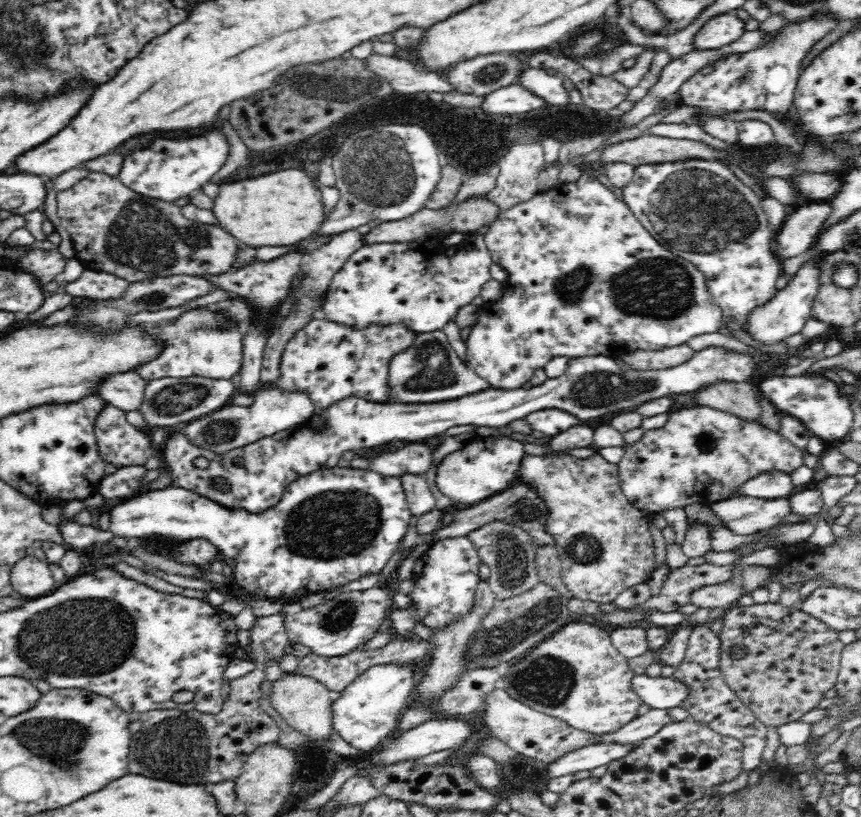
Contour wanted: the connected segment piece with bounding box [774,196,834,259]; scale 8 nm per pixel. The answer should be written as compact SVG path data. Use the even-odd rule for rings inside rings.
M834 196L822 202L801 202L788 216L775 236L775 252L780 259L806 252L814 243L821 226L832 214Z

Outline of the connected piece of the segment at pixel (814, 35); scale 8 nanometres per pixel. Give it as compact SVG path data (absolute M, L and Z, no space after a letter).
M816 15L813 19L788 23L771 43L759 45L745 53L734 53L712 66L702 68L679 88L679 94L688 106L700 106L703 116L724 117L726 112L738 110L787 114L792 109L802 58L818 40L836 28L836 24L838 21L830 15Z

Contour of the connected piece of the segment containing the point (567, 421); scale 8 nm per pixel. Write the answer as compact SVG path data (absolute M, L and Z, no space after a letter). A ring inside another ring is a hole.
M556 408L538 410L526 416L526 420L532 429L540 430L545 436L552 437L566 432L569 428L583 424L576 416Z

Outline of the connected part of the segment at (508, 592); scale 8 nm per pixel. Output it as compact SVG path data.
M500 519L474 529L467 537L474 543L481 561L488 564L491 574L488 578L495 599L506 600L532 590L539 580L535 563L537 546L532 544L530 535L512 523Z

